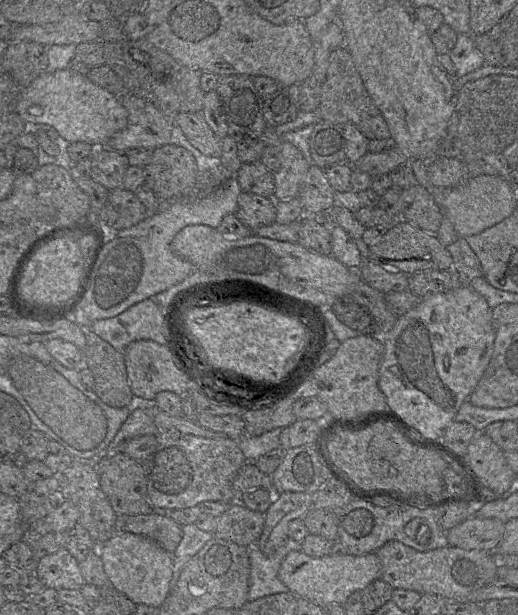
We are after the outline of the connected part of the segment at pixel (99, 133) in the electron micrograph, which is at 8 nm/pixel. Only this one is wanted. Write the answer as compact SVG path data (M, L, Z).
M69 67L44 72L28 87L21 89L16 111L27 125L49 125L55 128L64 145L84 142L104 147L116 132L128 124L128 112L120 96L99 87L87 75Z

